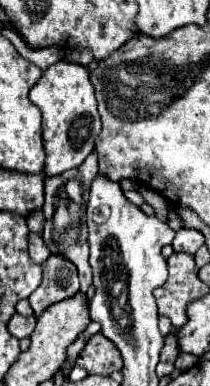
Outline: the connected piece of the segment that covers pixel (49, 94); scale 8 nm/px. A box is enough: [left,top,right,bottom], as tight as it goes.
[30,60,102,176]

